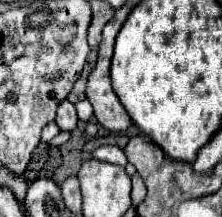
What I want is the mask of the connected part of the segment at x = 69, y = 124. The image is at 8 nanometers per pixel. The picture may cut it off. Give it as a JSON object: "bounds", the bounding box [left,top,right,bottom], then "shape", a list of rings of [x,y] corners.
{"bounds":[55,99,79,131],"shape":[[[67,99],[59,103],[57,107],[57,117],[55,117],[55,123],[63,129],[63,131],[73,131],[79,123],[79,117],[75,113],[75,105],[69,103]]]}

